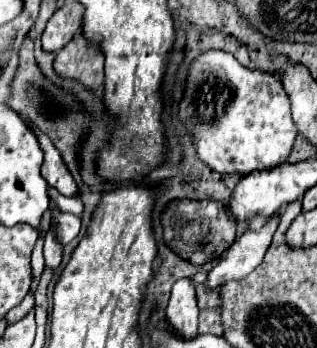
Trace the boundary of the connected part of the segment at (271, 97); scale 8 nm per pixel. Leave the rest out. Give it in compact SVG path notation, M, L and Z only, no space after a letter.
M206 49L190 63L178 117L186 125L200 161L218 173L246 175L254 169L282 165L296 141L290 101L276 75L248 69L222 49Z

